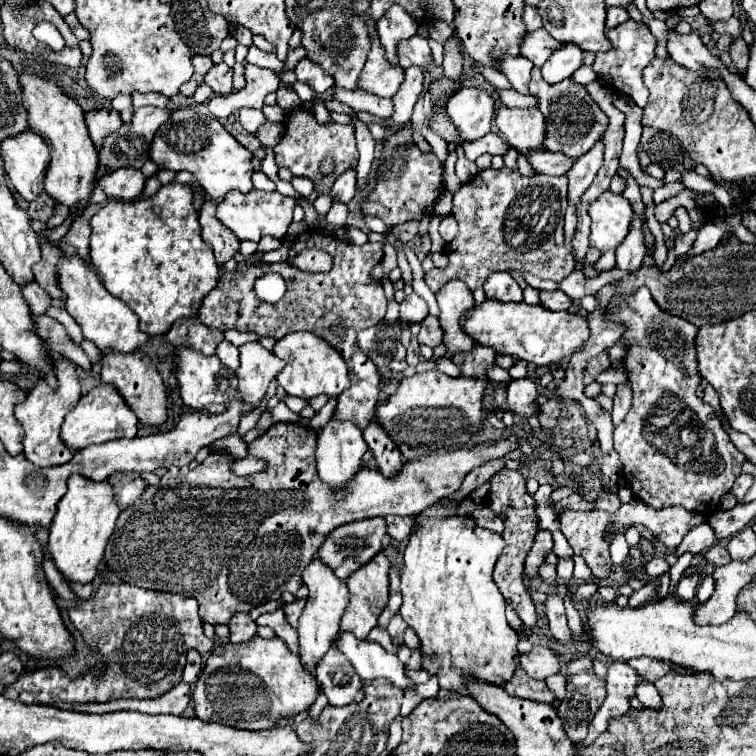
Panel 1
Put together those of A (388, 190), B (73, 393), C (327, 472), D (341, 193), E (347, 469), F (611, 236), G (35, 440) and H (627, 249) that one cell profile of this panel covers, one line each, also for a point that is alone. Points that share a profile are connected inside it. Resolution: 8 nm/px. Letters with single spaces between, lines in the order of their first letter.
A
B G
C E
D
F
H

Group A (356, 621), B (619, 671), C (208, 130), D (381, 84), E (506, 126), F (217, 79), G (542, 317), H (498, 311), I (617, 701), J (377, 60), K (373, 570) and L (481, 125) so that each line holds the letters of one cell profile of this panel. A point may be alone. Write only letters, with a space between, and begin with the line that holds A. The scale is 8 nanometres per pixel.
A K
B I
C
D J
E
F
G H
L

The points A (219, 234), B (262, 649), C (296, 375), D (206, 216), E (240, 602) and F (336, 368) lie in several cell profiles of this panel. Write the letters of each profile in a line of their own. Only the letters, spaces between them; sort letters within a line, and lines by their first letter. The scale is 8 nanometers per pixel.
A D
B
C F
E

